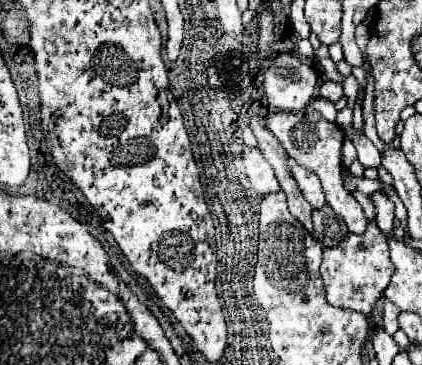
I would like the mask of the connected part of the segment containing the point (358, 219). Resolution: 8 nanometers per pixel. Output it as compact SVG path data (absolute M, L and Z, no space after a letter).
M305 110L303 112L303 132L301 132L301 124L299 124L299 112L275 112L275 114L269 114L267 116L267 122L265 126L275 134L275 138L281 142L281 146L285 148L285 152L293 158L293 160L299 160L299 164L311 172L315 172L323 184L323 192L327 196L327 204L333 208L333 212L337 216L341 216L347 224L347 228L353 232L353 234L363 234L365 232L365 226L367 226L367 220L365 220L365 212L363 208L359 206L359 202L353 198L351 192L347 192L343 188L343 182L341 182L341 148L343 148L343 140L345 140L345 134L343 130L335 124L335 122L329 122L325 120L319 112L315 110Z

